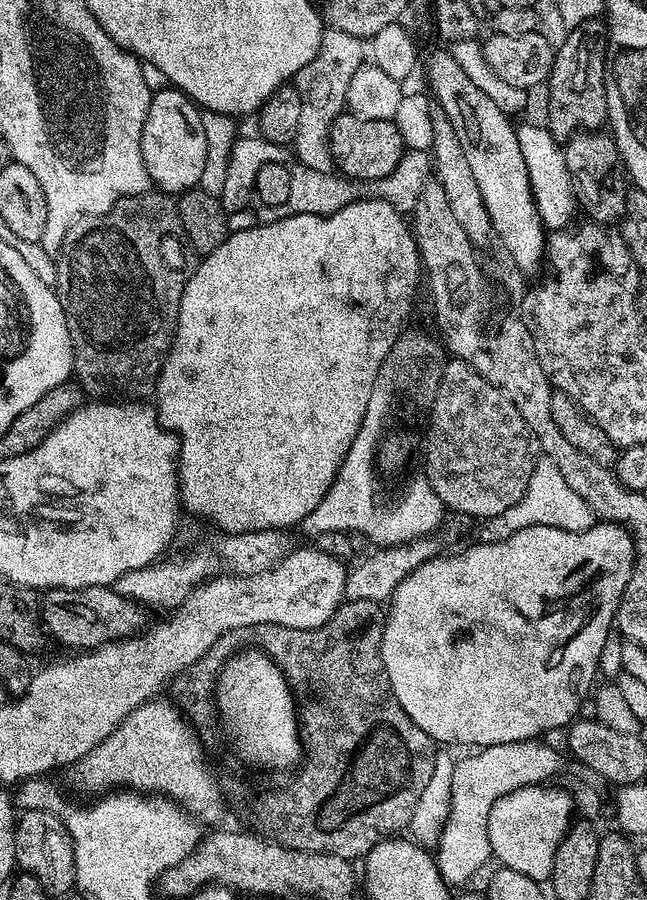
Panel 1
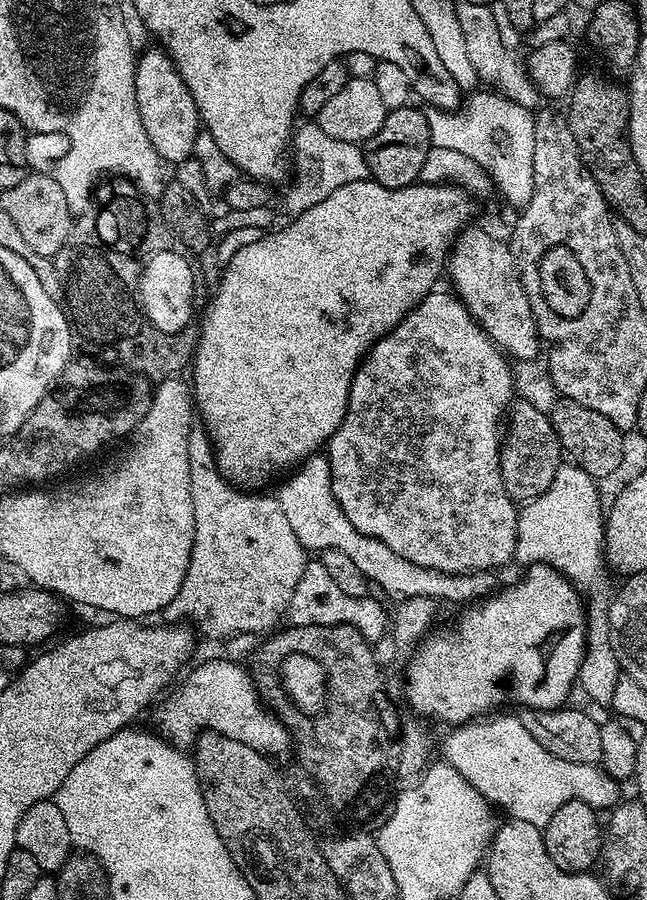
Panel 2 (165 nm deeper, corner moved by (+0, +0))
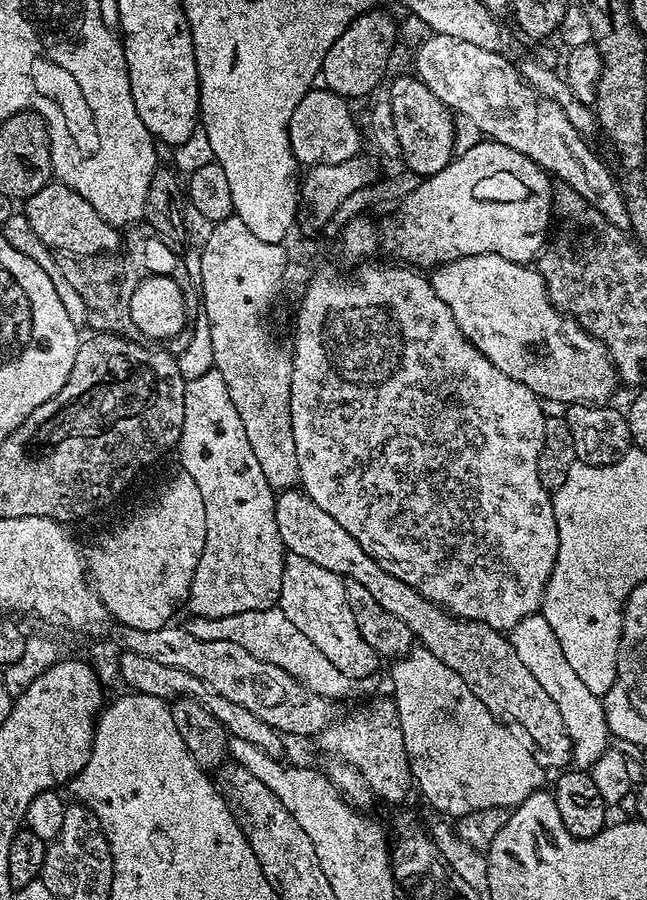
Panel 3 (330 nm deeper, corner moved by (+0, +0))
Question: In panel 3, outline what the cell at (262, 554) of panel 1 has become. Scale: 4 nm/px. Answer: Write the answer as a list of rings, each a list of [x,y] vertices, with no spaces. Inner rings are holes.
[[[212,367],[208,373],[185,383],[179,452],[179,467],[190,474],[190,478],[194,478],[194,483],[202,493],[202,502],[206,505],[206,546],[202,546],[202,558],[198,558],[198,566],[194,570],[186,601],[187,611],[190,610],[192,616],[202,618],[226,618],[230,614],[246,614],[246,610],[277,607],[286,555],[275,522],[277,493],[270,482],[266,482],[266,474],[262,474],[262,465],[258,463],[250,441],[246,439],[242,418],[238,418],[238,410],[234,410],[230,390],[226,390],[226,382],[216,368]]]

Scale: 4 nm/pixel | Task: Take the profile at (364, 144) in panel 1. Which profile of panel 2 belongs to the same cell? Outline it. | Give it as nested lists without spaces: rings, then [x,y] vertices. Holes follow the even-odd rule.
[[[405,106],[394,108],[382,122],[382,130],[364,141],[364,167],[371,179],[377,180],[387,188],[405,188],[417,183],[422,170],[422,162],[426,162],[426,154],[432,146],[430,126],[426,126],[426,118],[418,107]]]

